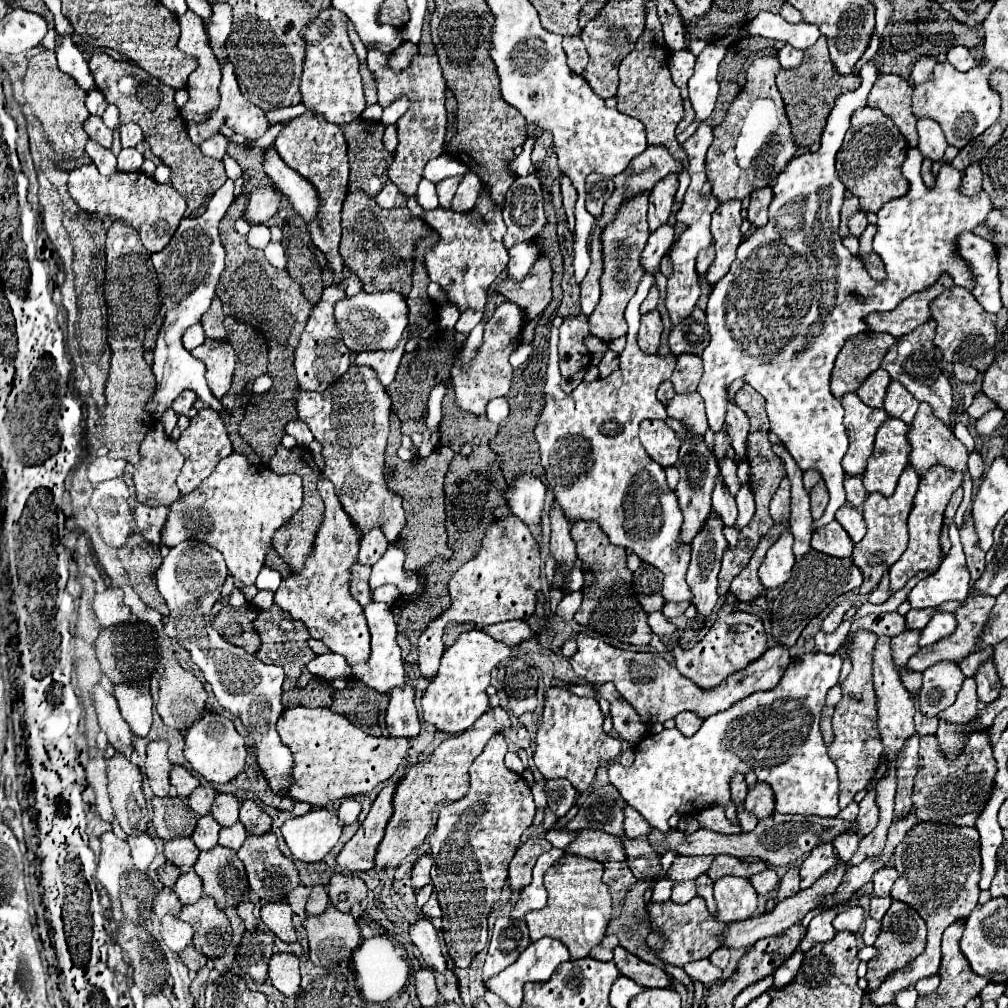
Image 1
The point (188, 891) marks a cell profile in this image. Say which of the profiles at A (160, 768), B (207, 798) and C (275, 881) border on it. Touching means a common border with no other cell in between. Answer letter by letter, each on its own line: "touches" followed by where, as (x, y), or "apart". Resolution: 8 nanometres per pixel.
A: apart
B: apart
C: apart

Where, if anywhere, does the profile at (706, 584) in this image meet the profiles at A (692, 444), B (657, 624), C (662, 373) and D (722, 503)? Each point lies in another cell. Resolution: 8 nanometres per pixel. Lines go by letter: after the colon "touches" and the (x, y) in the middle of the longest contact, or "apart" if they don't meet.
A: touches (699, 528)
B: apart
C: touches (685, 576)
D: touches (719, 515)

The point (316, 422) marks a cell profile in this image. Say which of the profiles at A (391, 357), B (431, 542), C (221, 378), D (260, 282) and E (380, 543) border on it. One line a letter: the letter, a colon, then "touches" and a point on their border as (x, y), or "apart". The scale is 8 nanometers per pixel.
A: touches (372, 372)
B: touches (386, 480)
C: apart
D: touches (294, 403)
E: touches (381, 529)

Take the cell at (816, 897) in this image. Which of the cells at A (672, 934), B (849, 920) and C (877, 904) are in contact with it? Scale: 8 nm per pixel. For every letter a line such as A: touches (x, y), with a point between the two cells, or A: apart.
A: touches (719, 934)
B: apart
C: apart

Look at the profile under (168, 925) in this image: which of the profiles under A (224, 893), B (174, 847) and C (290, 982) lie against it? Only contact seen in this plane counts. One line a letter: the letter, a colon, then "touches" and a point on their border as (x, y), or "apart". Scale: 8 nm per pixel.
A: apart
B: apart
C: apart

